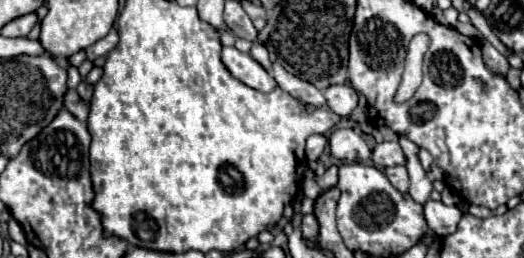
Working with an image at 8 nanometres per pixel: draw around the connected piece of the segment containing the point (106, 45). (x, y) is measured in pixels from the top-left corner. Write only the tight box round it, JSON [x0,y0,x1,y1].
[85,29,119,61]

